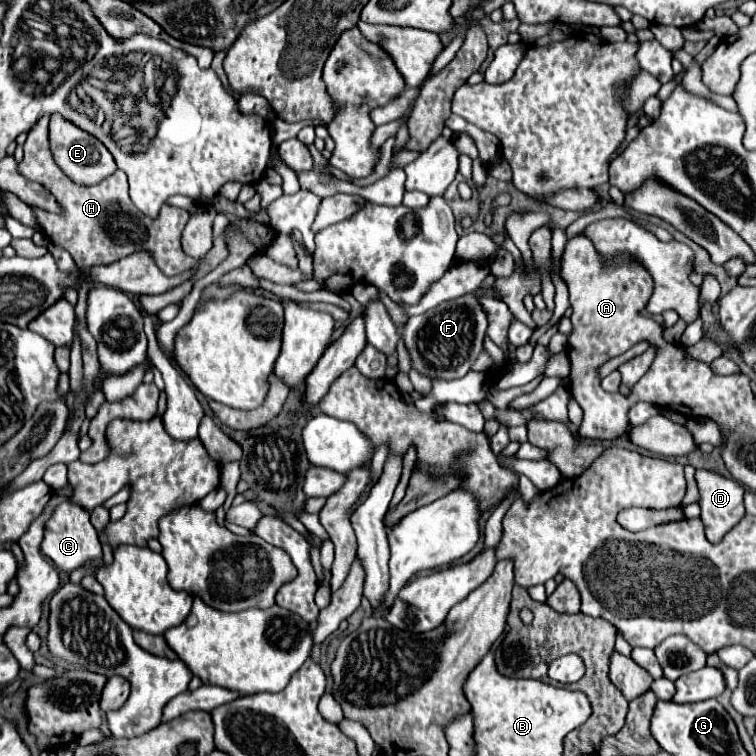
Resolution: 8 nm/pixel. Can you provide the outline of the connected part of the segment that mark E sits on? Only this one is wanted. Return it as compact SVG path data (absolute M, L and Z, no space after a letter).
M54 114L50 118L50 148L52 148L54 160L60 166L60 170L66 176L70 176L76 184L84 184L84 186L98 184L116 172L116 162L112 154L108 152L108 148L98 138L94 138L88 132L82 132L78 126L62 118L60 114Z

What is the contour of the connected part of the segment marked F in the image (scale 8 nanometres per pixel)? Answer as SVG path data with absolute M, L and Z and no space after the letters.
M466 294L462 298L444 302L422 316L412 316L402 330L402 340L410 352L412 366L420 374L428 378L454 380L466 376L470 372L470 366L482 352L486 326L488 320L482 306L478 304L478 298L474 294Z

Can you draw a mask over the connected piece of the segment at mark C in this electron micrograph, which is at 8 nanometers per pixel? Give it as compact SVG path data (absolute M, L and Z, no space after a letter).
M70 500L60 502L44 526L44 540L40 550L56 564L56 568L64 572L72 572L80 568L86 560L102 558L102 546L98 540L98 532L90 524L90 512Z

